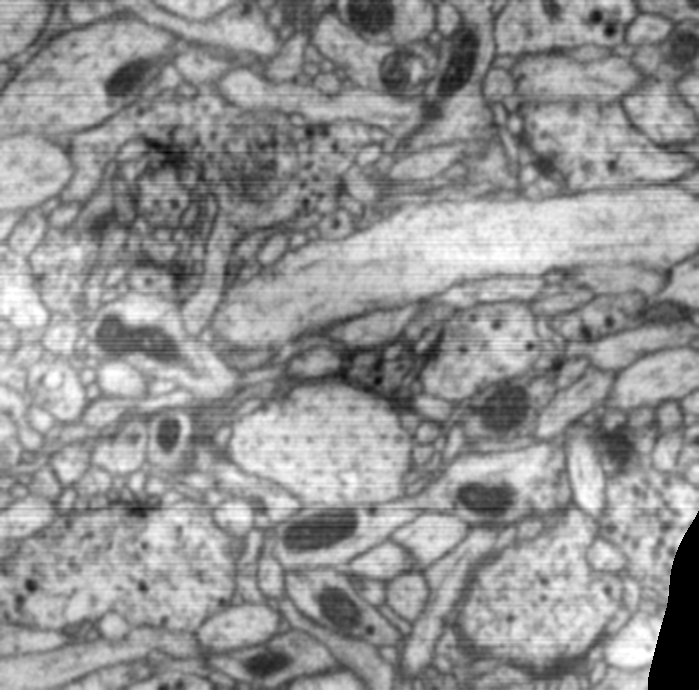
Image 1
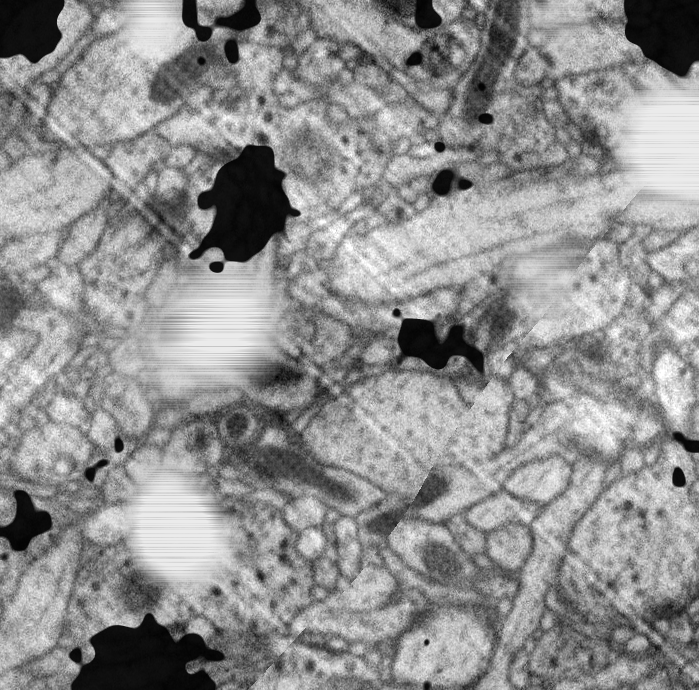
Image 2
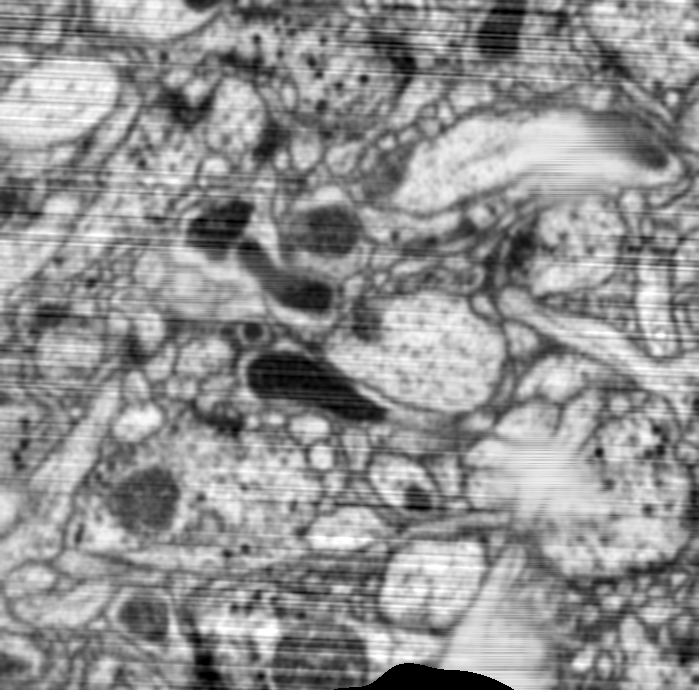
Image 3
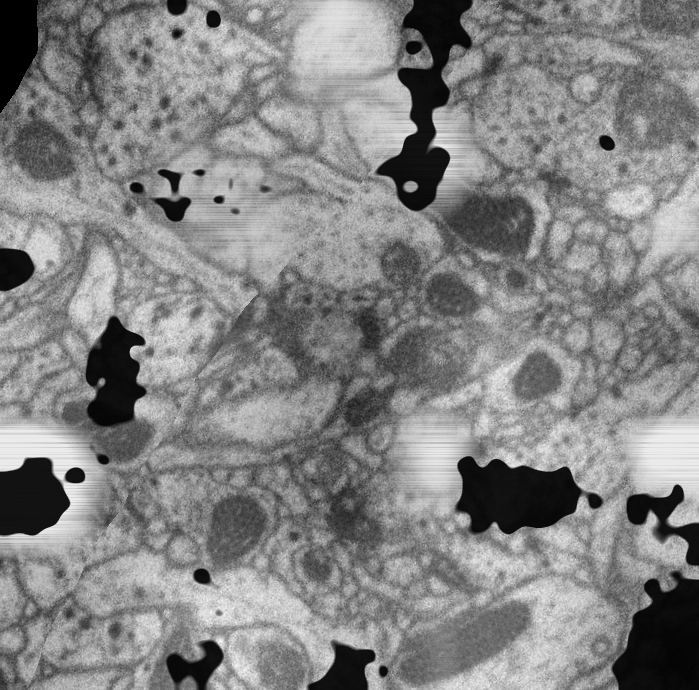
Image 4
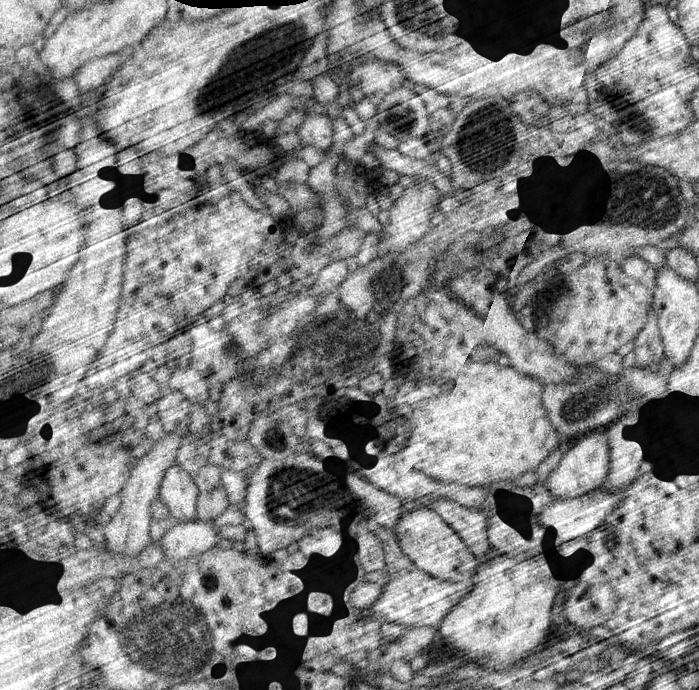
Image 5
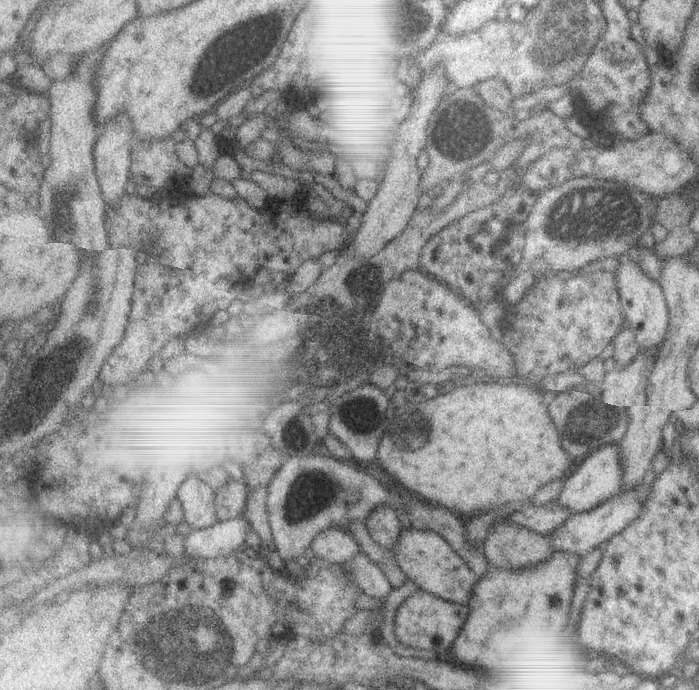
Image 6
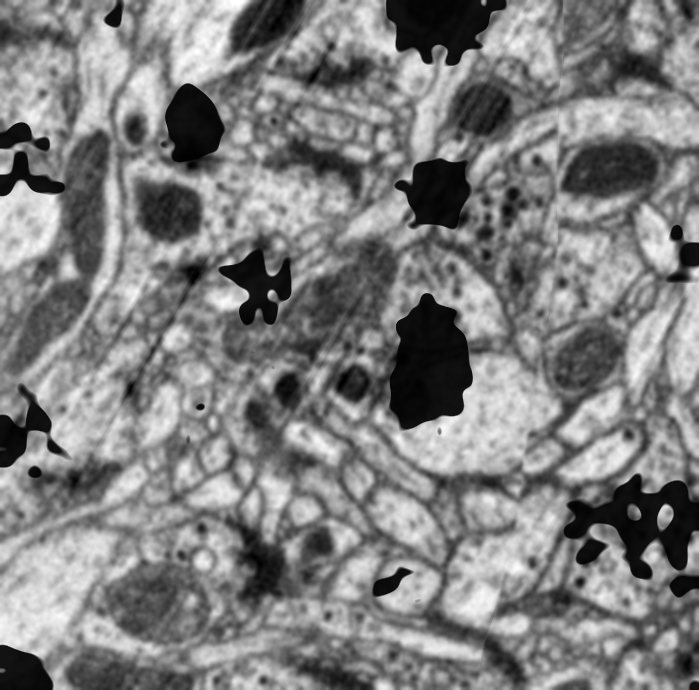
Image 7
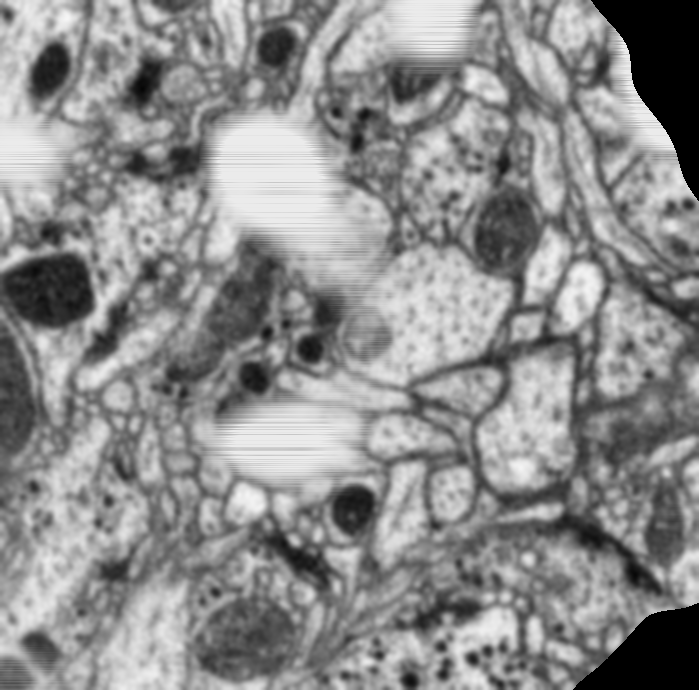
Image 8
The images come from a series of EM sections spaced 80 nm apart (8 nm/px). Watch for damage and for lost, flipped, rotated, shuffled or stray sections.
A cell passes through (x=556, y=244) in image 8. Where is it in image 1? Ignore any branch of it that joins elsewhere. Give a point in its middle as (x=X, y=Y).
(x=430, y=538)

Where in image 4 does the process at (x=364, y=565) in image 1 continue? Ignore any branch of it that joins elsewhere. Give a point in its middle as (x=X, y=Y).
(x=246, y=136)

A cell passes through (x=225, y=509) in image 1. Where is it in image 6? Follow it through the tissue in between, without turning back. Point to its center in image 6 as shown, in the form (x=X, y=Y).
(x=336, y=545)

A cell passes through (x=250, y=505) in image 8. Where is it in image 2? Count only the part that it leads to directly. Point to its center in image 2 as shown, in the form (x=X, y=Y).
(x=118, y=522)

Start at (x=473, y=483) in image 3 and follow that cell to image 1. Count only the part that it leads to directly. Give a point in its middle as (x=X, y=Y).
(x=408, y=595)

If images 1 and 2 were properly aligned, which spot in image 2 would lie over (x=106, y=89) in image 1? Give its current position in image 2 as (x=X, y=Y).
(x=147, y=96)

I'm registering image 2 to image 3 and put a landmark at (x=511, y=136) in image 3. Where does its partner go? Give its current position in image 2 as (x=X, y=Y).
(x=488, y=215)

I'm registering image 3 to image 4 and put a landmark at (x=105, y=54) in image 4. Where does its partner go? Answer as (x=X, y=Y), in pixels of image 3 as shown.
(x=677, y=520)

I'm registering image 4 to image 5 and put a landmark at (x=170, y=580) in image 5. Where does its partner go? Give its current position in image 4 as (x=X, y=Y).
(x=645, y=168)

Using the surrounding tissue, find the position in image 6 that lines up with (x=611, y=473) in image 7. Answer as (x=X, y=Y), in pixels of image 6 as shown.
(x=627, y=527)

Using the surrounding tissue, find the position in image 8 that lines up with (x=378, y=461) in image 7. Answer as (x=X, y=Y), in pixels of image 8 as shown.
(x=364, y=403)

